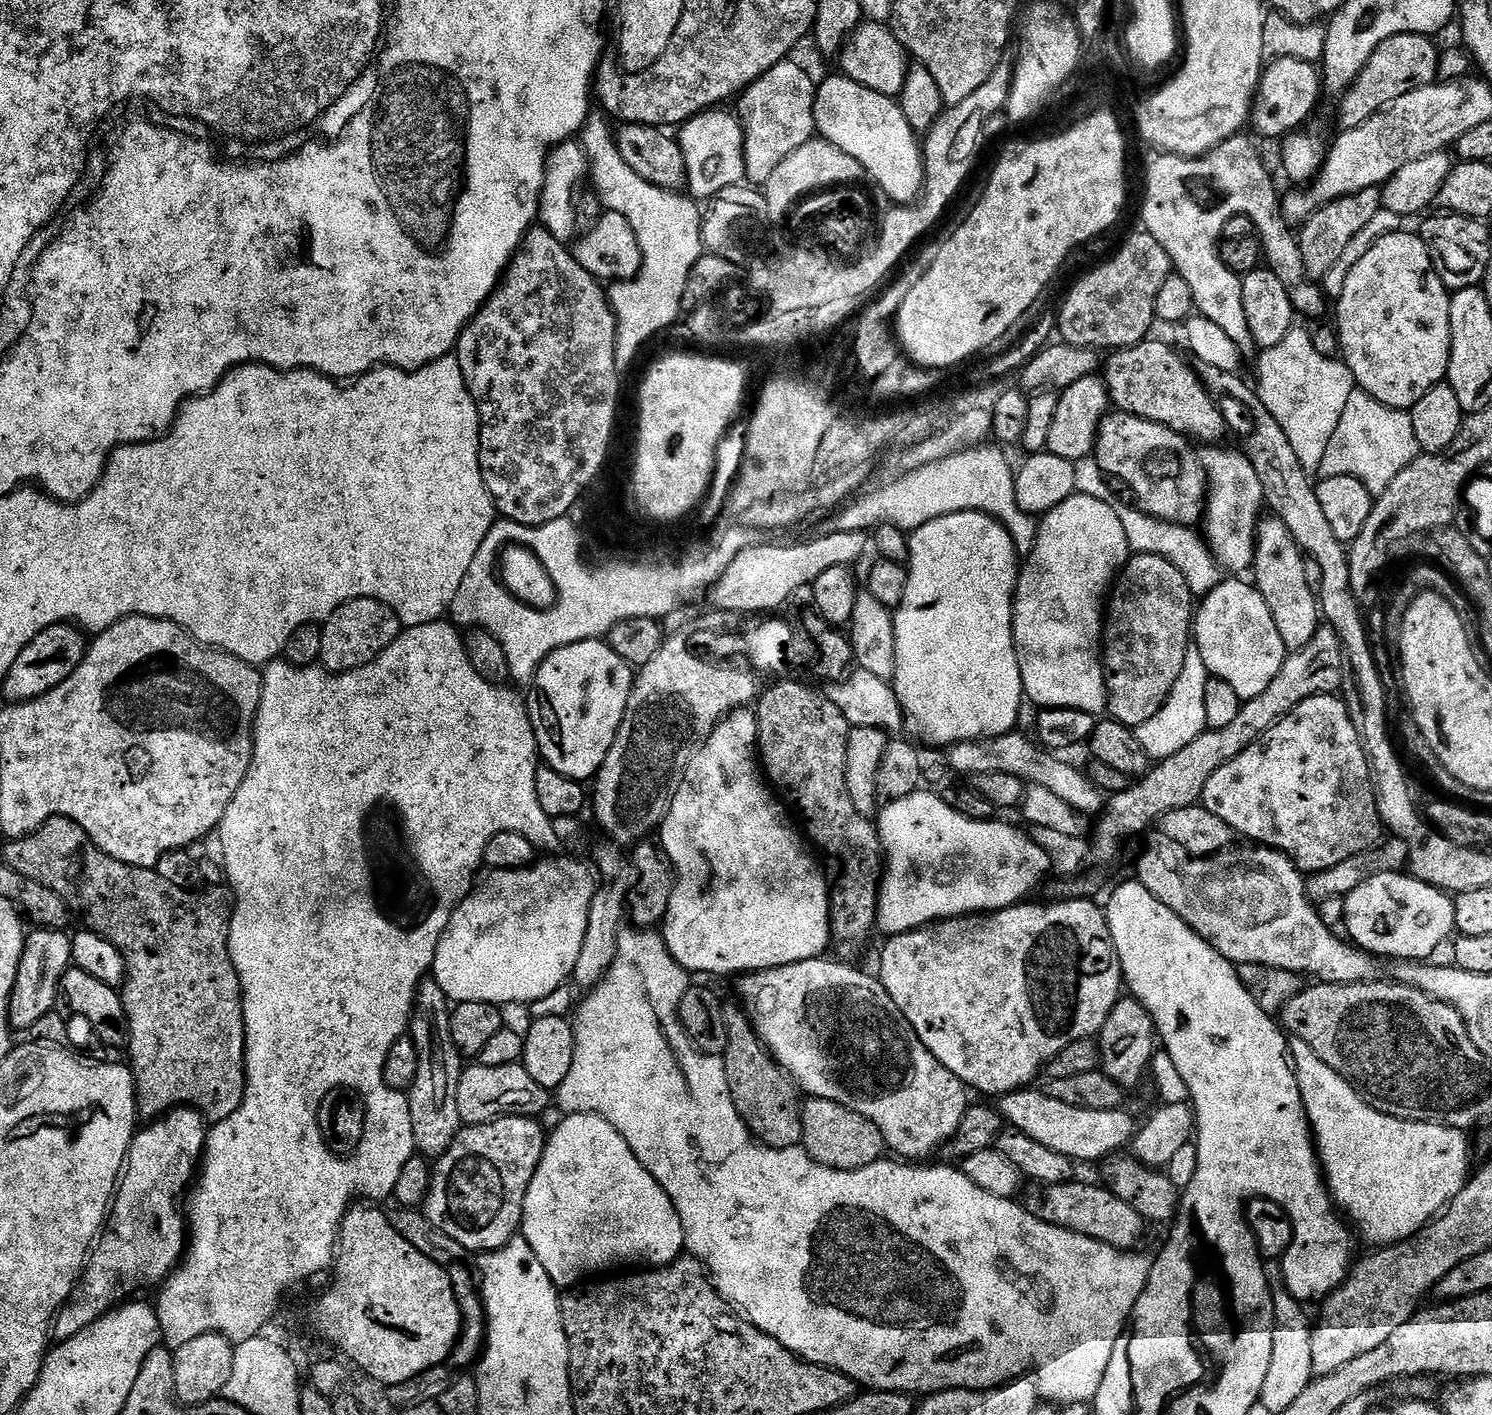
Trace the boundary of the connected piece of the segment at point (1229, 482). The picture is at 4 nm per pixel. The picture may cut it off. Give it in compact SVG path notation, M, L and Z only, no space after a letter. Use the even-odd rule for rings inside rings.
M1208 446L1199 453L1208 477L1208 490L1202 517L1202 532L1208 548L1221 569L1228 574L1244 574L1256 558L1256 525L1262 519L1266 501L1262 482L1243 451L1231 452L1225 446Z

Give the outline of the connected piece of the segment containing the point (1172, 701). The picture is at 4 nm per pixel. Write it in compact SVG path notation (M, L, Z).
M1189 650L1186 654L1186 662L1182 666L1182 674L1178 674L1178 682L1174 682L1174 690L1168 701L1150 718L1150 722L1142 722L1142 726L1134 729L1142 750L1153 761L1159 762L1178 754L1182 746L1190 746L1198 734L1202 734L1207 728L1206 722L1206 682L1210 679L1206 666L1202 662L1200 653Z

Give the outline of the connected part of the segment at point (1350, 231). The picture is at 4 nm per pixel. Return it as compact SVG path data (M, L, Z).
M1367 188L1358 194L1350 194L1346 198L1338 198L1329 204L1323 204L1316 213L1303 221L1301 232L1298 232L1300 249L1302 250L1302 266L1306 268L1309 279L1320 282L1326 274L1330 274L1330 266L1338 262L1338 258L1346 250L1346 245L1354 239L1370 220L1382 211L1382 192L1380 188Z

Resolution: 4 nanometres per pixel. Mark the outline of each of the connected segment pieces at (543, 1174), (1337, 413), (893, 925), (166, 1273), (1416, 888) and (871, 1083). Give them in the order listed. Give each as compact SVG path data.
M573 1112L563 1119L544 1141L542 1162L538 1162L538 1170L534 1170L534 1178L530 1178L530 1190L526 1190L522 1225L522 1238L530 1250L538 1254L538 1262L542 1262L557 1289L575 1289L589 1278L611 1273L608 1271L615 1264L655 1269L672 1264L685 1255L682 1218L678 1218L674 1202L670 1202L666 1190L658 1186L642 1162L634 1158L634 1150L626 1146L626 1138L622 1138L606 1118L594 1114Z
M1300 326L1292 327L1278 346L1263 349L1254 367L1260 379L1260 401L1270 414L1274 414L1278 426L1286 430L1286 438L1290 438L1298 462L1302 462L1309 474L1319 473L1322 457L1330 446L1330 438L1334 438L1334 430L1338 430L1346 402L1350 394L1357 391L1354 374L1344 365L1343 359L1318 354L1311 331Z
M921 790L902 798L893 804L884 804L878 812L878 835L886 853L886 871L878 885L878 903L876 906L876 918L879 931L888 932L887 934L899 934L901 932L913 932L915 928L923 928L927 925L937 923L941 920L951 920L958 916L971 916L973 914L987 914L998 912L1002 908L1010 908L1014 904L1019 904L1025 899L1024 896L1040 880L1044 868L1046 872L1046 857L1040 847L1032 840L1027 831L1023 832L1020 828L1015 828L1012 824L1003 824L1000 818L991 820L971 820L945 802L943 795L935 796L932 792Z
M175 1108L151 1126L144 1127L130 1142L128 1159L124 1161L120 1183L112 1198L106 1231L95 1241L72 1297L56 1314L54 1336L57 1341L82 1334L82 1330L90 1328L128 1298L123 1296L139 1288L155 1289L163 1285L183 1261L186 1216L181 1205L180 1208L176 1205L176 1195L184 1187L187 1189L197 1175L204 1155L206 1121L194 1108Z
M1403 871L1366 877L1343 904L1351 943L1376 958L1393 956L1396 962L1424 962L1435 957L1432 955L1449 943L1448 935L1456 932L1453 897Z
M828 959L794 962L790 966L741 975L736 988L739 1003L776 1065L805 1097L836 1102L854 1114L862 1114L862 1118L870 1118L882 1130L889 1153L897 1152L892 1154L908 1162L927 1161L924 1160L927 1156L935 1152L937 1155L956 1135L956 1125L962 1122L970 1106L969 1089L913 1037L875 975L867 976L851 968L848 965L851 963Z

